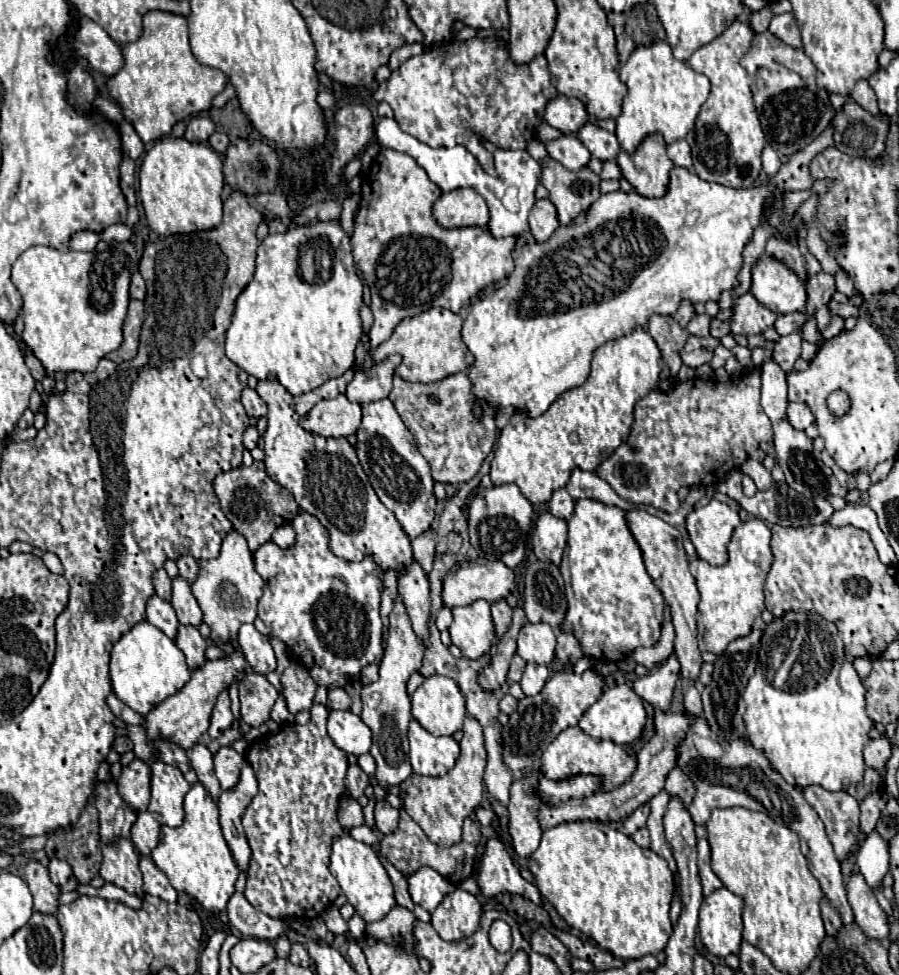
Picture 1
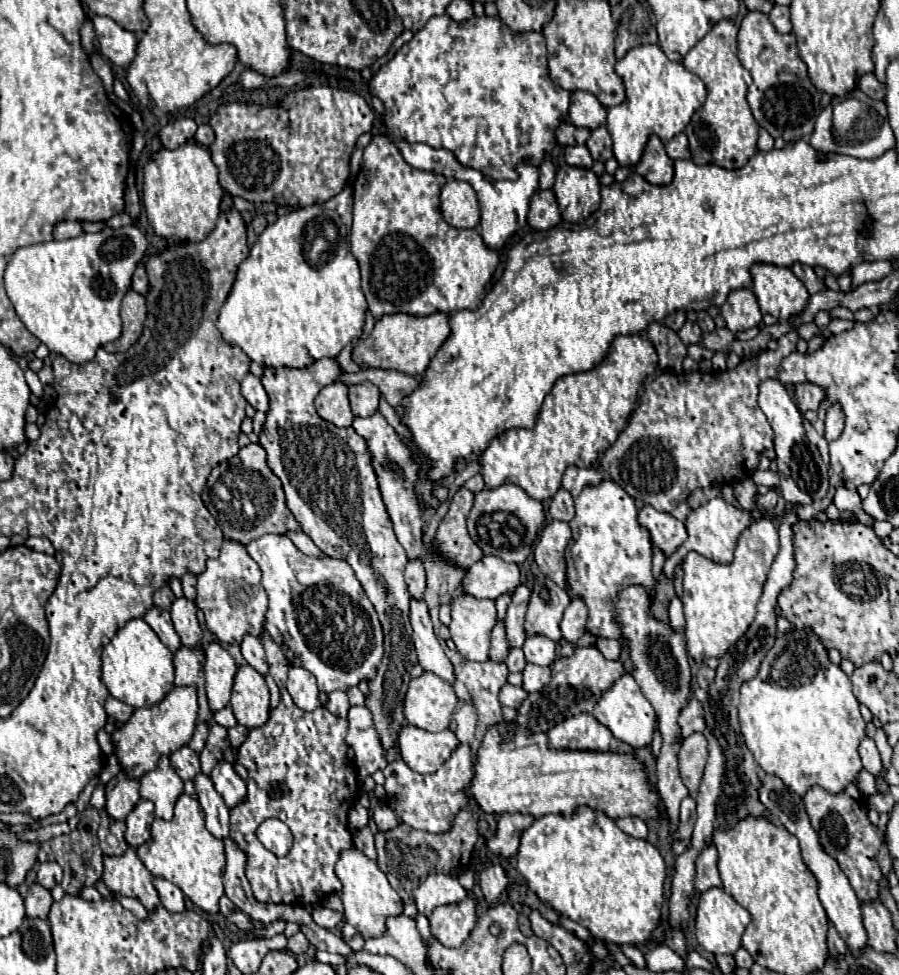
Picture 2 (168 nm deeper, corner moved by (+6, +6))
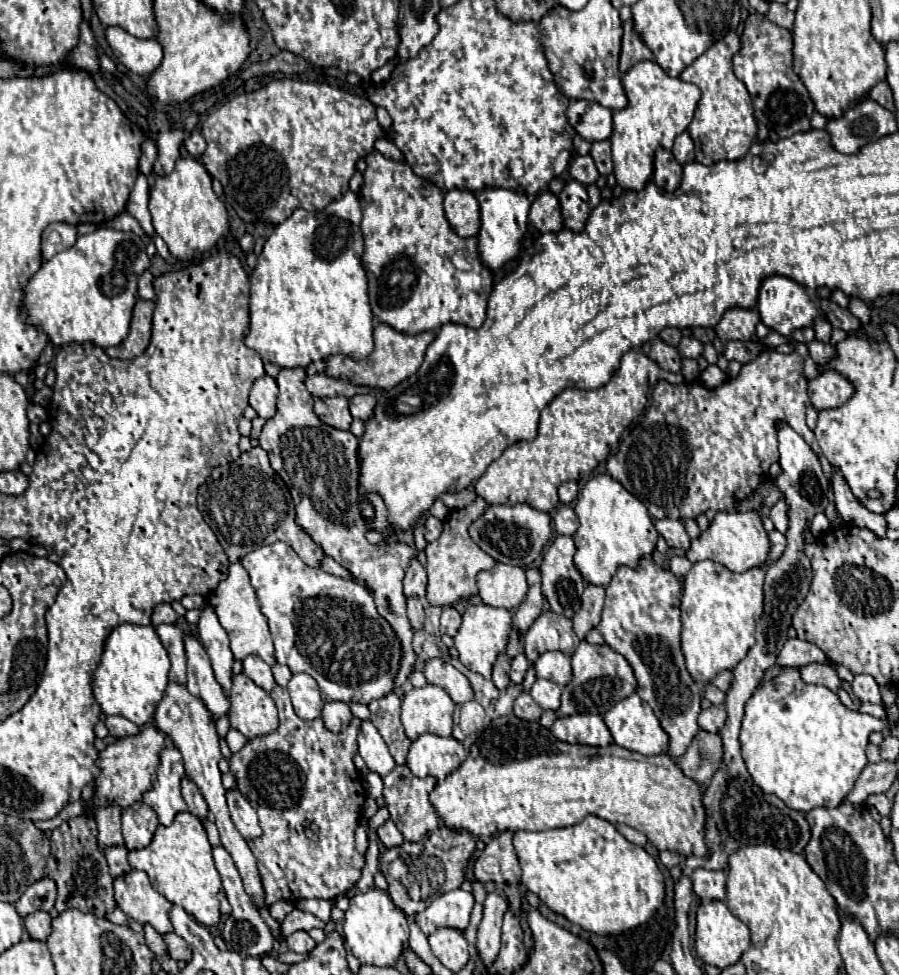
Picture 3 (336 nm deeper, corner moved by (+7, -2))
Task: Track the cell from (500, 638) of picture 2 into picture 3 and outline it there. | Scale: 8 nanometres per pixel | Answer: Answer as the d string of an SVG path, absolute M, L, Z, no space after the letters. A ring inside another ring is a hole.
M502 652L502 654L498 654L496 664L494 664L494 668L492 668L492 682L494 682L500 690L506 688L508 682L510 682L508 672L510 672L510 658L508 658L506 652Z

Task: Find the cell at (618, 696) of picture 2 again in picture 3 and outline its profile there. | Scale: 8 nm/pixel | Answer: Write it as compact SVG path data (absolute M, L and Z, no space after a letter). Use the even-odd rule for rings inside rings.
M638 694L614 704L604 714L604 722L614 742L622 748L644 756L662 754L668 748L668 736L664 734L658 718Z

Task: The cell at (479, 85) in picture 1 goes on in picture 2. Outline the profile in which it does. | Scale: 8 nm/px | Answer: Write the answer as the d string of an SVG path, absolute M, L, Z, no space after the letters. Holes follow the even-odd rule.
M449 14L433 16L415 36L411 42L407 42L393 60L389 60L385 66L379 68L377 74L369 80L369 92L383 100L385 104L385 126L389 126L389 134L397 134L397 138L409 138L409 142L425 142L429 146L441 146L445 150L453 150L455 158L473 170L481 170L483 174L489 174L493 180L513 180L517 178L517 166L521 162L533 162L533 166L539 166L545 156L551 154L555 148L555 132L565 122L565 114L569 110L569 98L571 94L557 84L551 82L547 74L547 48L545 38L541 32L513 32L509 26L505 26L499 16L471 16L467 20L453 20Z

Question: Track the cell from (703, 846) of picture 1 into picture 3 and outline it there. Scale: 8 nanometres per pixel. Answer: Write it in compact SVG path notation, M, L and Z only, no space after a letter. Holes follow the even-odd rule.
M696 868L692 874L694 894L702 900L726 900L726 874L724 870Z

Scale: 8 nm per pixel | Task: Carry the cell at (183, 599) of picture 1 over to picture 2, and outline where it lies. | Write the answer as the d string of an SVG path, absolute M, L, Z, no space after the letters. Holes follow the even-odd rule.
M177 598L171 606L171 618L173 618L175 630L181 636L181 642L191 650L201 644L201 626L197 622L195 610L197 610L195 602L187 598Z

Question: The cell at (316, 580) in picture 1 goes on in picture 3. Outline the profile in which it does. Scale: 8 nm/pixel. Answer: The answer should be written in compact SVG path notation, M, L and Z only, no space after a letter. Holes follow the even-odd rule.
M274 542L246 554L242 558L242 566L248 570L262 604L262 612L268 618L278 664L288 666L292 674L310 674L318 682L324 702L340 700L368 704L370 700L392 692L392 674L396 674L396 666L400 664L400 642L396 642L396 634L392 634L392 628L376 612L372 596L364 586L354 580L326 574L320 568L306 566L284 542Z

